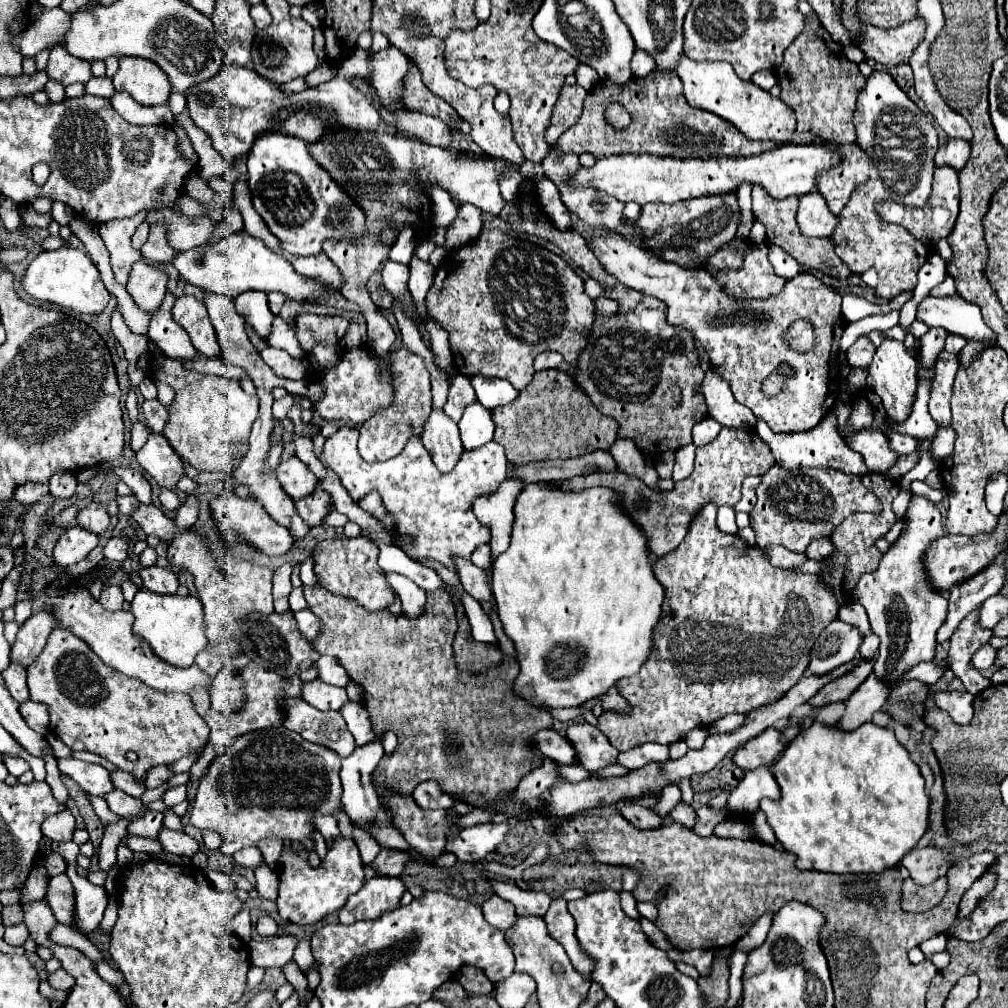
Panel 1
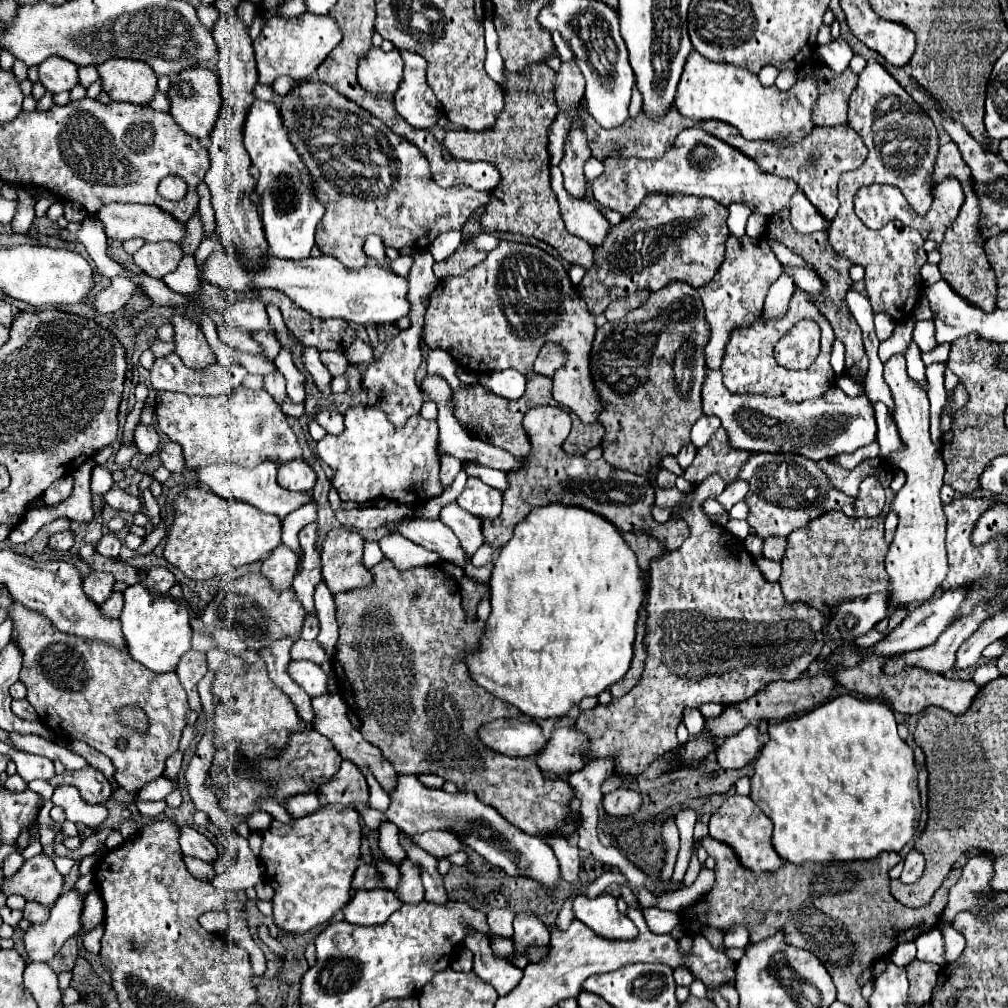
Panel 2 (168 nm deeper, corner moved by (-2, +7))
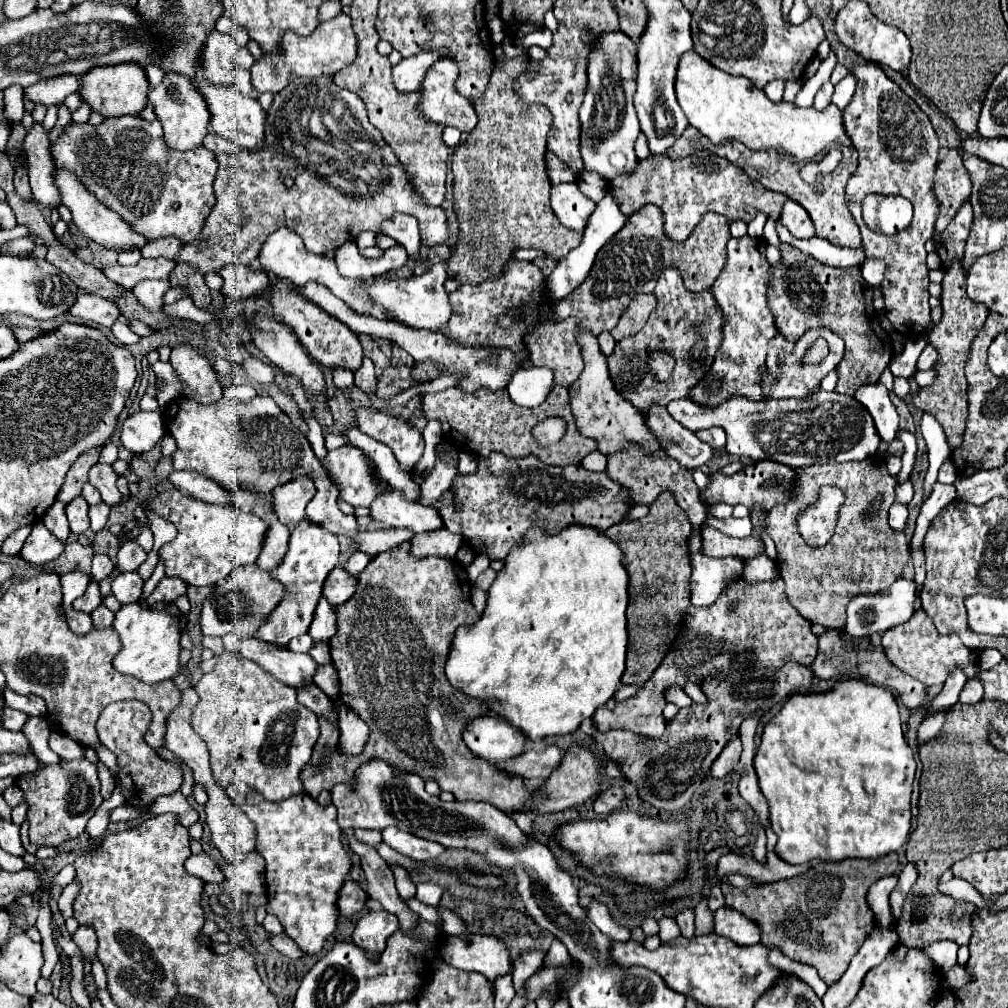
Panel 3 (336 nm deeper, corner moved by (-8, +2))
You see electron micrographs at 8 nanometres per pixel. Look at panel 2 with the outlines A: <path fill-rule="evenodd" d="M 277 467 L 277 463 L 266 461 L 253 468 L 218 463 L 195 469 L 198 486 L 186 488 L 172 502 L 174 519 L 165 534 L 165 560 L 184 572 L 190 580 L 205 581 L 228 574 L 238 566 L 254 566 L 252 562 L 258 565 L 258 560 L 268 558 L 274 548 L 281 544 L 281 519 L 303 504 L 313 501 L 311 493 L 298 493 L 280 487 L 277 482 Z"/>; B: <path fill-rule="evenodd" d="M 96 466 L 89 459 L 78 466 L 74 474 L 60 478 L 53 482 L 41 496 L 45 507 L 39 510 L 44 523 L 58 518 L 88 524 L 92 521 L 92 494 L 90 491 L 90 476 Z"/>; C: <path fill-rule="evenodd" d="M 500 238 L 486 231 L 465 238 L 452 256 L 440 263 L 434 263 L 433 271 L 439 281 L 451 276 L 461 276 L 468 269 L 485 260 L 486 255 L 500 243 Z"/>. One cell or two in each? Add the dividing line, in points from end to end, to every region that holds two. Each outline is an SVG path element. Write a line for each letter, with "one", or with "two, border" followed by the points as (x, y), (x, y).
A: two, border (198, 486), (206, 486), (215, 494), (233, 501), (250, 503), (280, 519)
B: two, border (71, 474), (72, 489), (69, 494), (56, 506), (45, 507)
C: two, border (464, 240), (470, 241), (478, 248), (484, 249), (487, 252)

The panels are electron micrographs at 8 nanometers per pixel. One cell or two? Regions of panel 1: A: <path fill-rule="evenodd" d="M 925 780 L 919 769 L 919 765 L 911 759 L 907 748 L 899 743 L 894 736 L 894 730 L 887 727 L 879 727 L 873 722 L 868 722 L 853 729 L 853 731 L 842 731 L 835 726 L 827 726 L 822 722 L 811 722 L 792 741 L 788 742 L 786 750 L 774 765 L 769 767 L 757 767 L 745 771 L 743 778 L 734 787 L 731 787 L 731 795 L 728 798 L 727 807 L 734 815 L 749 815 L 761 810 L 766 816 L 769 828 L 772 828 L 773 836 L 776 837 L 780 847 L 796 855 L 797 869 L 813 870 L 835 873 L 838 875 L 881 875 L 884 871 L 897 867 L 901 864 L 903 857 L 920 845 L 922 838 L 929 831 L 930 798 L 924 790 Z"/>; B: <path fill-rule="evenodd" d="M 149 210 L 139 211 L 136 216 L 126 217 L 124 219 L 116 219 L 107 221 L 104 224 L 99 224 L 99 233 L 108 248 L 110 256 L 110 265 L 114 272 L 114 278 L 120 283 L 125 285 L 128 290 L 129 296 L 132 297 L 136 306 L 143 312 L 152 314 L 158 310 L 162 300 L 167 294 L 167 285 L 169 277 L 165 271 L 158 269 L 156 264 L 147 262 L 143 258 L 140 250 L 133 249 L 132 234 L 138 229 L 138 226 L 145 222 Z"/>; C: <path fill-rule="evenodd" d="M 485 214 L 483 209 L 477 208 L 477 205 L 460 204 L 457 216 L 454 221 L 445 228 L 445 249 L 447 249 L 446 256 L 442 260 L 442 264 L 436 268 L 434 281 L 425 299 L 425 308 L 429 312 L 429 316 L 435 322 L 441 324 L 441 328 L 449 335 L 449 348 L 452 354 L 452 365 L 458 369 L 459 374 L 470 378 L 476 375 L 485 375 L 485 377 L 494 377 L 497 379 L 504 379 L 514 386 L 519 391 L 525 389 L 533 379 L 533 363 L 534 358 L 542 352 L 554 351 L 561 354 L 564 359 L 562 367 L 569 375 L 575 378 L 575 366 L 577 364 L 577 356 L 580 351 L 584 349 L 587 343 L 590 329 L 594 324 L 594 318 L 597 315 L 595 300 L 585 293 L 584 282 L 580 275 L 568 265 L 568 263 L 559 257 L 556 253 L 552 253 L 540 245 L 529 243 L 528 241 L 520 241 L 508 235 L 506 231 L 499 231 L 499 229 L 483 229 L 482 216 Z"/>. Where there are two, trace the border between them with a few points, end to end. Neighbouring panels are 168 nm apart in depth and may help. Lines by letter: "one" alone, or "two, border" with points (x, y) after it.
A: two, border (771, 766), (780, 796), (777, 800), (765, 798), (759, 809)
B: two, border (143, 259), (139, 259), (131, 267), (127, 285)
C: two, border (483, 229), (473, 240), (469, 240), (463, 245), (447, 251)

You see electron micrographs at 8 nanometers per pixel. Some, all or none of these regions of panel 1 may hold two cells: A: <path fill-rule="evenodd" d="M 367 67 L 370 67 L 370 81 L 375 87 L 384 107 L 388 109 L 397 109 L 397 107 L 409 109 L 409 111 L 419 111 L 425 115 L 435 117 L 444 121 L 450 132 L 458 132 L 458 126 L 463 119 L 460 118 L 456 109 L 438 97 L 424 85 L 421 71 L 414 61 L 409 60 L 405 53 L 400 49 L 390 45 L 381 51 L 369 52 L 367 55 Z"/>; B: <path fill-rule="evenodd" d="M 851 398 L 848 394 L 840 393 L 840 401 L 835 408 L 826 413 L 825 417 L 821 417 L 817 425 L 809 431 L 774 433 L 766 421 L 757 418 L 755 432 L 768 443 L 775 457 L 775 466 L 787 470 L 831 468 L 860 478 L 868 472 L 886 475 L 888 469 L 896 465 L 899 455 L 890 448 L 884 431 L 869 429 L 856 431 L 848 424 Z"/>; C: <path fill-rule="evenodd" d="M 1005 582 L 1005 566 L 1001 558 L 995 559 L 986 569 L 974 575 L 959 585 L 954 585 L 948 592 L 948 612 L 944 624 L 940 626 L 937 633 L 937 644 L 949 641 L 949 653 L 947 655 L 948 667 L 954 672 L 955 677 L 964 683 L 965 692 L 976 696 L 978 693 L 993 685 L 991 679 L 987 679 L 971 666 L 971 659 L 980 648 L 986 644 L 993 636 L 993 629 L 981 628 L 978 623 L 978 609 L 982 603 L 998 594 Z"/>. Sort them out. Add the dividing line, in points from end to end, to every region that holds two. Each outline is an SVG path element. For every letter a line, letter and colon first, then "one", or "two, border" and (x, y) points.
A: two, border (409, 60), (407, 70), (403, 75), (399, 95), (399, 100), (403, 107)
B: two, border (834, 409), (837, 428), (841, 436), (860, 454), (865, 467), (869, 471)
C: two, border (977, 609), (974, 608), (958, 624), (950, 640)

